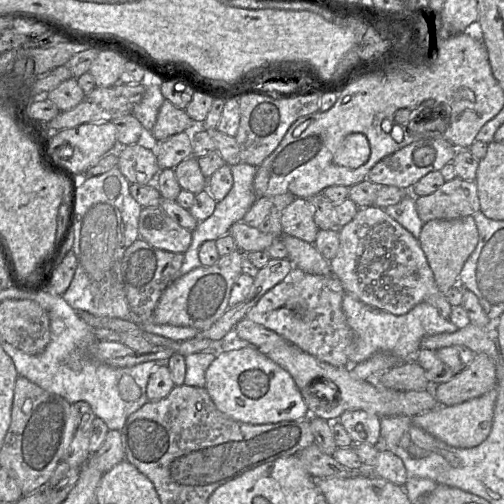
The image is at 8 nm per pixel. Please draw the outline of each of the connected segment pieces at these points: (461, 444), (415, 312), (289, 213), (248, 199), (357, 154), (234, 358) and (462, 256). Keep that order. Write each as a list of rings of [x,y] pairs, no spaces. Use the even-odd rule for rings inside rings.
[[[497,390],[454,406],[438,406],[434,410],[416,415],[412,423],[438,440],[455,448],[472,448],[481,444],[489,435],[494,416]]]
[[[345,294],[342,300],[342,310],[354,335],[347,368],[351,364],[356,365],[369,359],[378,352],[389,352],[401,362],[413,361],[415,354],[420,350],[423,337],[454,333],[458,329],[449,319],[442,318],[437,309],[427,302],[417,304],[406,314],[395,316],[371,307],[351,294]]]
[[[296,198],[283,210],[281,225],[284,235],[290,235],[312,244],[319,231],[313,218],[313,208],[308,199],[304,198]]]
[[[240,162],[237,165],[230,167],[233,176],[233,185],[229,193],[216,203],[213,214],[202,222],[198,222],[197,227],[192,231],[192,241],[188,250],[184,253],[184,260],[179,270],[179,276],[183,276],[191,270],[201,266],[199,259],[200,246],[208,240],[216,241],[218,238],[229,234],[233,224],[242,221],[244,215],[248,212],[254,202],[257,200],[257,195],[254,190],[253,181],[257,167]]]
[[[351,133],[337,148],[333,162],[338,166],[356,169],[367,162],[370,152],[367,137],[362,133]]]
[[[256,347],[224,351],[205,371],[205,389],[216,407],[233,420],[269,424],[309,418],[309,410],[292,376]]]
[[[473,216],[453,220],[430,220],[424,223],[418,238],[433,272],[439,291],[445,295],[458,284],[459,274],[478,244],[478,229]]]

